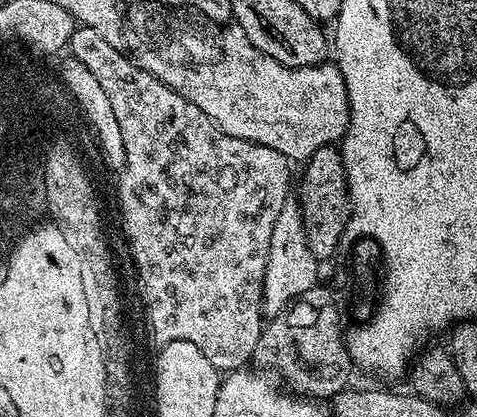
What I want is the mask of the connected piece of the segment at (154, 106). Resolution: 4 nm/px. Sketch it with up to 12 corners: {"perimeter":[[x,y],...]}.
{"perimeter":[[77,27],[160,346],[244,368],[292,166]]}

